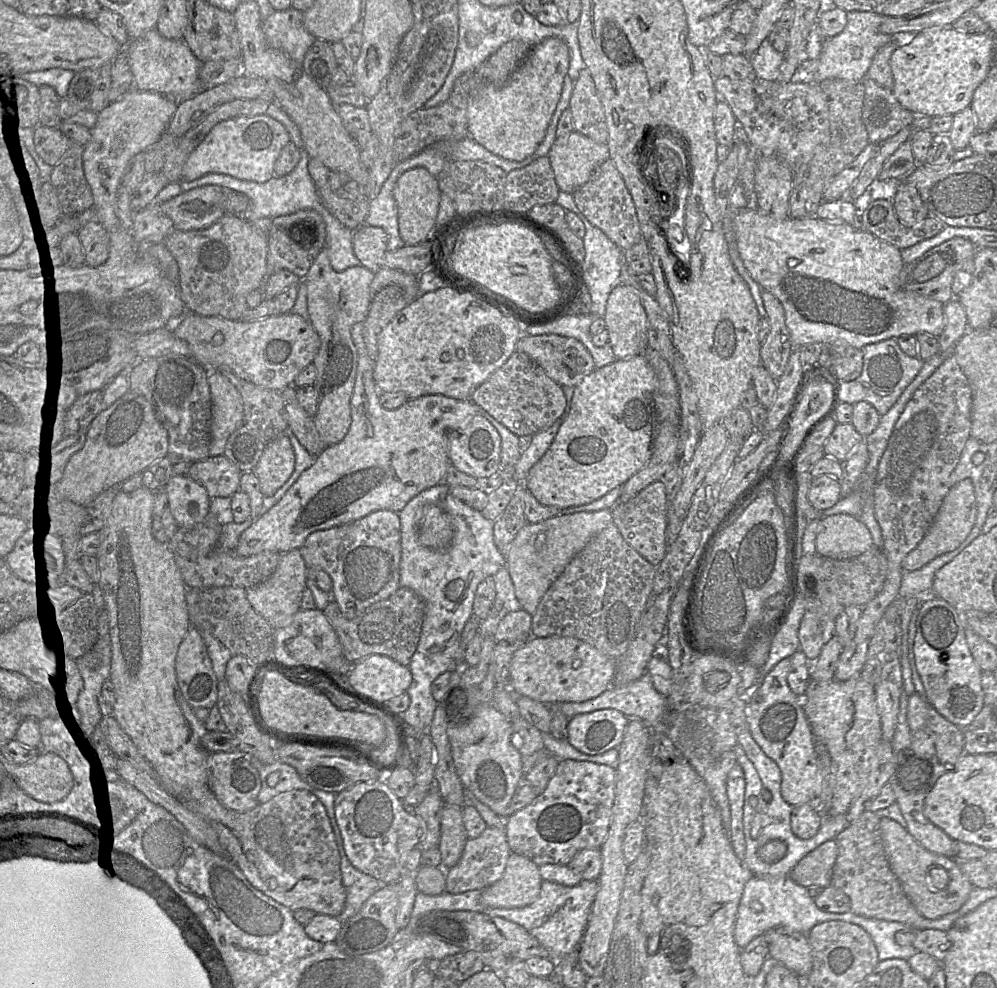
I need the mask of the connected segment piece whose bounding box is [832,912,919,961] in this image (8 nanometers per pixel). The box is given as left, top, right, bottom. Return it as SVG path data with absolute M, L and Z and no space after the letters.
M853 912L837 913L837 918L832 919L846 921L863 928L874 941L879 961L891 958L908 960L919 952L912 944L901 946L895 941L895 934L898 931L914 930L905 923L867 918Z

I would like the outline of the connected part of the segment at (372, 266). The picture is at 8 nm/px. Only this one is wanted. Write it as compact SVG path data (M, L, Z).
M362 225L353 233L353 249L361 265L373 273L383 267L383 258L387 249L388 236L381 227Z

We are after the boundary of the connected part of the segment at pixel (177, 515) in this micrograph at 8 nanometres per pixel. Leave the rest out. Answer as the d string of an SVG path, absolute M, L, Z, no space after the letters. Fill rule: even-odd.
M187 475L171 477L165 484L167 507L178 527L191 528L210 513L210 497L205 487Z

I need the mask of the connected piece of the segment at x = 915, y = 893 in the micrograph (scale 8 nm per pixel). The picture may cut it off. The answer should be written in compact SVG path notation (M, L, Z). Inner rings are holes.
M884 817L879 821L880 836L889 866L899 880L903 892L914 905L916 910L927 919L937 919L953 913L968 899L973 884L959 866L959 860L933 853L920 845L901 824ZM934 867L944 868L948 874L946 887L939 892L932 892L926 884L926 875Z

